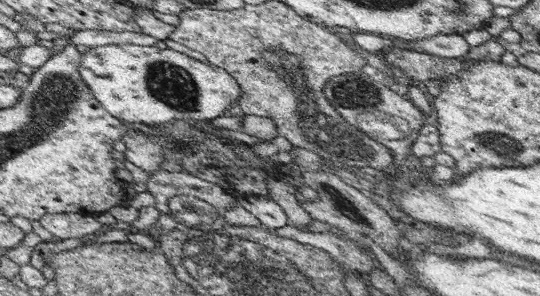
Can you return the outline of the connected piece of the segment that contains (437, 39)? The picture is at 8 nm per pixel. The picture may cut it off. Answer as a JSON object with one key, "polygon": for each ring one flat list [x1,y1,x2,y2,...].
{"polygon":[[440,33,433,37,411,41,411,47,421,48,424,52,444,58,457,58,471,50,471,46,462,34,445,35]]}

